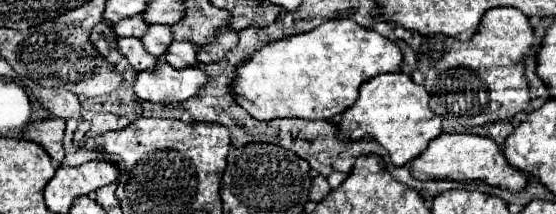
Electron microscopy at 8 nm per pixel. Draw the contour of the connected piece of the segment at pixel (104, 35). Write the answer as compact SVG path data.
M104 21L98 23L98 25L92 29L90 39L92 39L96 51L100 51L100 55L102 55L104 59L108 59L108 63L112 63L114 67L122 63L124 57L118 53L118 45L116 45L118 37L116 37L114 31L108 27L108 23L104 23Z

